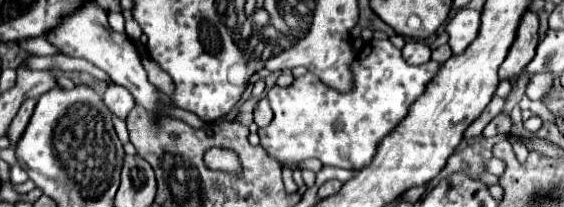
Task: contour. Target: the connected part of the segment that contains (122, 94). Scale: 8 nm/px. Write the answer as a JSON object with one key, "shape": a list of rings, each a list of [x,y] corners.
{"shape":[[[109,83],[103,99],[105,99],[105,105],[115,113],[115,117],[119,117],[123,121],[127,119],[129,111],[133,109],[133,95],[121,85]]]}

